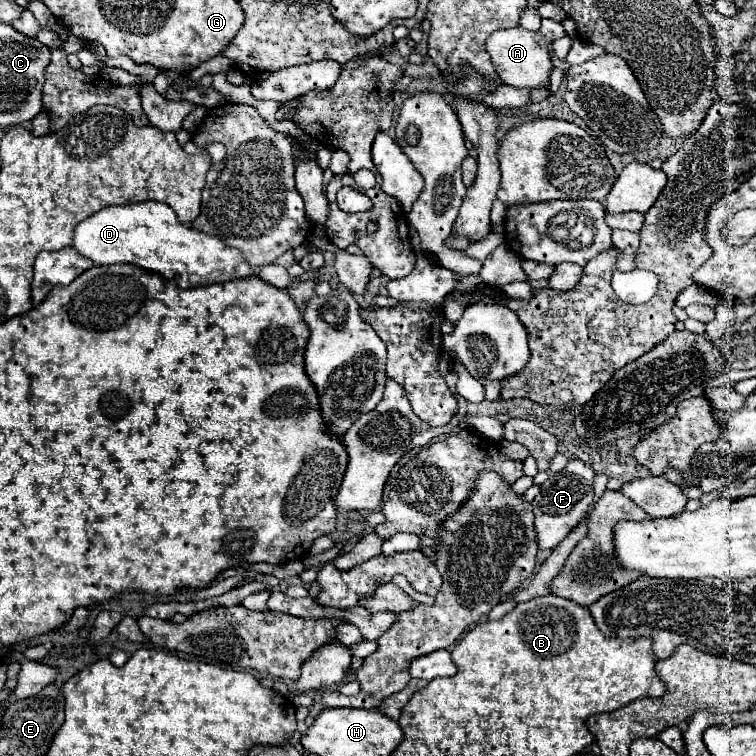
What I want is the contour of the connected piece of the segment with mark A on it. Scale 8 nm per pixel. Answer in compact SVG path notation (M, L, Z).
M522 27L494 31L488 37L486 51L490 53L492 65L504 83L512 87L526 87L526 89L548 85L550 71L552 71L552 55L550 55L550 45L544 41L540 33L526 31Z

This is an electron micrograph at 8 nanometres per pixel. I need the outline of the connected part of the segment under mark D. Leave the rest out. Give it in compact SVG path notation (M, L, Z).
M160 201L100 209L96 215L90 215L76 225L70 247L82 257L88 257L94 265L132 263L166 279L176 279L182 289L254 275L254 269L244 261L240 251L224 245L216 237L180 223L174 209Z

